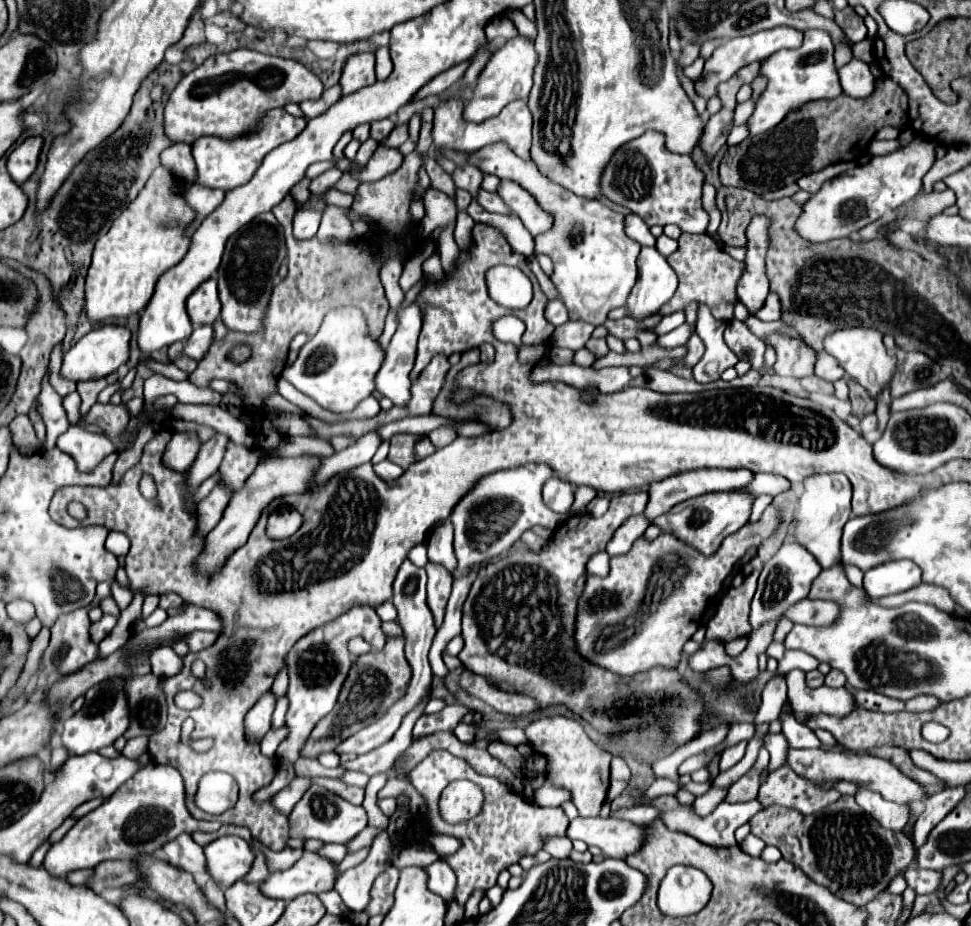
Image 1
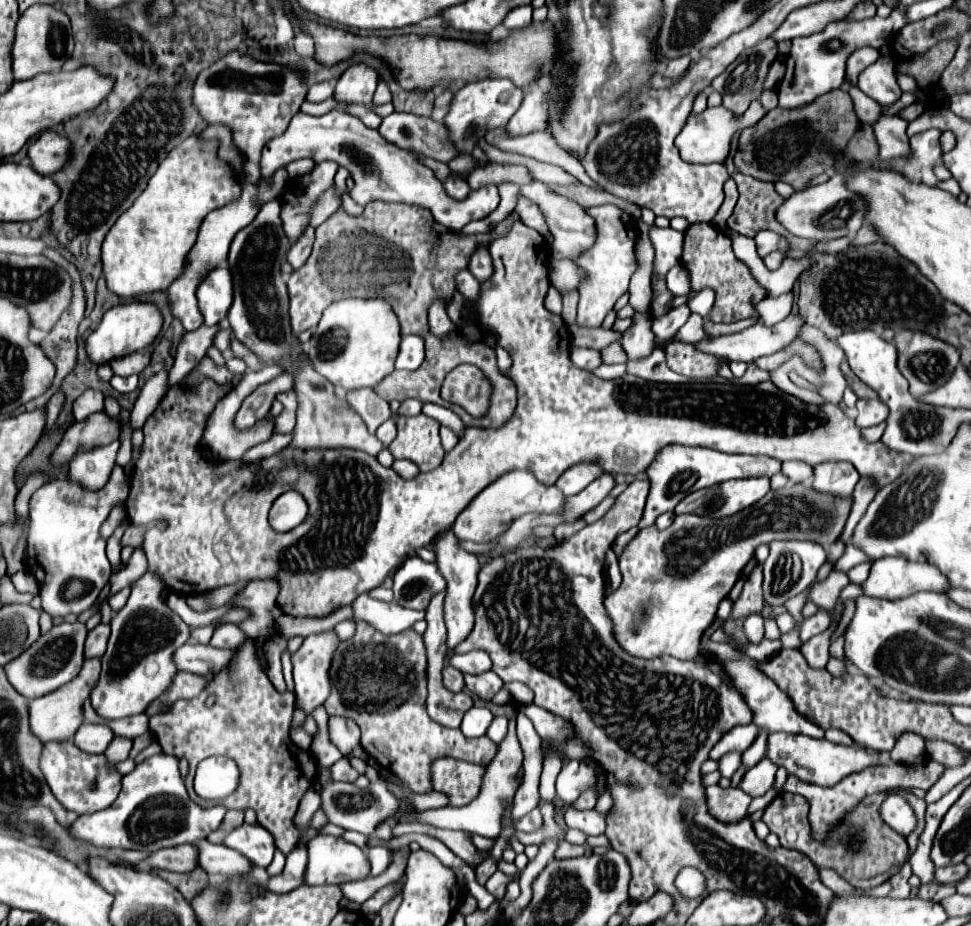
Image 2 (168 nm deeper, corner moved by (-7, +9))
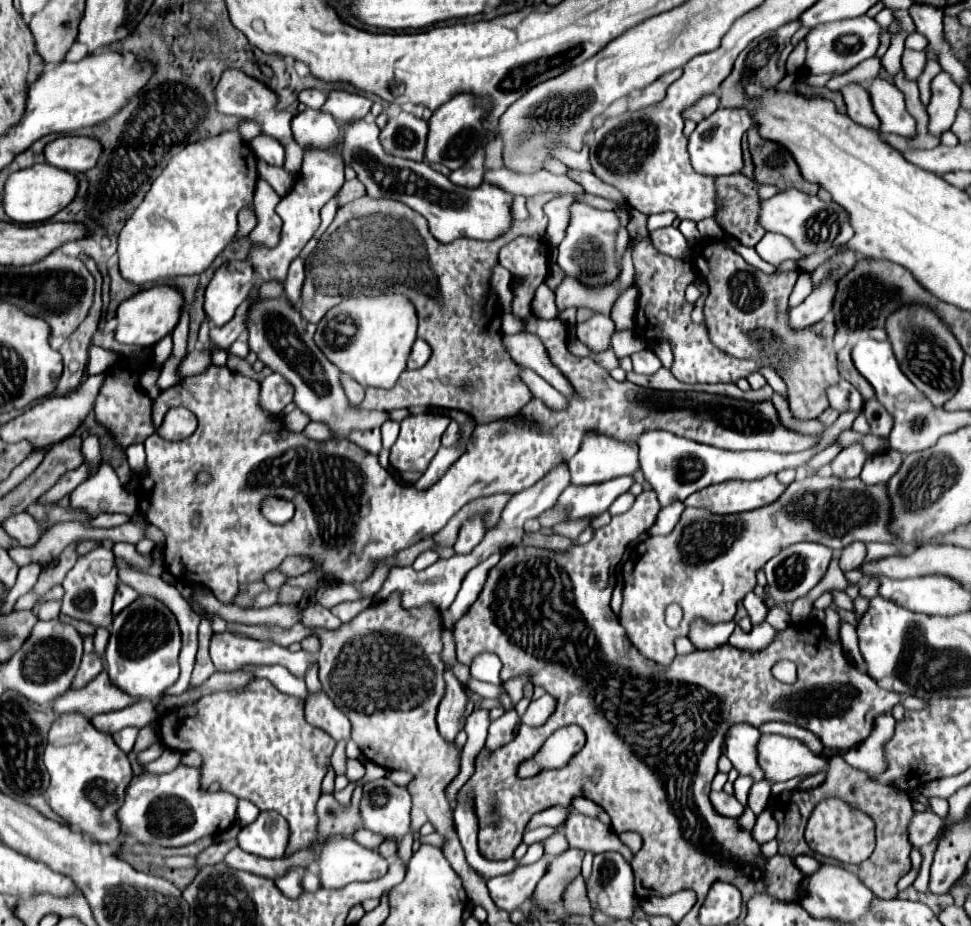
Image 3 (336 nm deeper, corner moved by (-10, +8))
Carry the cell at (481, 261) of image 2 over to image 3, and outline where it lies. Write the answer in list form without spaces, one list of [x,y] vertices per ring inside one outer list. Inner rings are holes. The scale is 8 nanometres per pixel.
[[[496,264],[494,266],[494,272],[492,272],[492,278],[490,278],[490,286],[494,286],[502,310],[504,312],[510,312],[510,300],[512,300],[512,292],[510,292],[510,272],[506,268],[502,268],[500,264]]]

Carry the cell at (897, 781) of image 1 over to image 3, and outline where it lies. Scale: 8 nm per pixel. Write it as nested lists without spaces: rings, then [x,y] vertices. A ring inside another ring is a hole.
[[[768,734],[760,738],[758,764],[764,768],[768,780],[786,782],[790,778],[826,772],[830,758],[814,754],[800,740]]]

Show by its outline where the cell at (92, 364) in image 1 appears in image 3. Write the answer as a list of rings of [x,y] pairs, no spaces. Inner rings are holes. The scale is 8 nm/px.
[[[152,286],[148,290],[134,294],[132,298],[124,300],[116,310],[118,326],[114,330],[114,338],[120,344],[128,344],[128,346],[142,346],[142,348],[154,346],[168,332],[174,330],[174,326],[178,324],[178,318],[180,318],[182,304],[184,302],[182,302],[180,292],[170,286]]]

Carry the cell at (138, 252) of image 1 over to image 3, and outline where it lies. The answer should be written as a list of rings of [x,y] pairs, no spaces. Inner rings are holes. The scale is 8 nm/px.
[[[222,132],[218,136],[188,144],[168,162],[162,174],[154,180],[142,204],[120,230],[116,254],[120,258],[122,278],[136,286],[144,286],[174,276],[202,274],[236,234],[238,212],[252,202],[256,180],[256,156],[250,146],[242,142],[238,132]]]

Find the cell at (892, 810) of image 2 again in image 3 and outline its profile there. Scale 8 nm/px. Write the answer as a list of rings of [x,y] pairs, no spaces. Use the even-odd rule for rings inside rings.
[[[932,810],[926,812],[914,812],[908,824],[908,836],[914,848],[920,848],[924,844],[928,844],[940,830],[942,826],[942,818],[936,816]]]

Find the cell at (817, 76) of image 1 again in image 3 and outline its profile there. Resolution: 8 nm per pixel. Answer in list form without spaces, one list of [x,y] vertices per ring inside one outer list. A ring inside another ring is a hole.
[[[858,16],[834,24],[822,24],[812,28],[804,42],[806,42],[806,62],[804,68],[810,74],[830,74],[830,76],[840,76],[850,72],[854,66],[858,66],[862,60],[870,58],[876,54],[880,46],[880,34],[882,26],[868,16]]]

